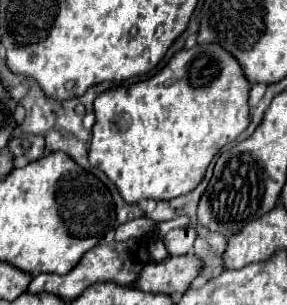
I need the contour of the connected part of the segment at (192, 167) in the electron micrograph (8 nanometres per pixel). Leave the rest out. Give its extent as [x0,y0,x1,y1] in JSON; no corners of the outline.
[88,45,250,203]

